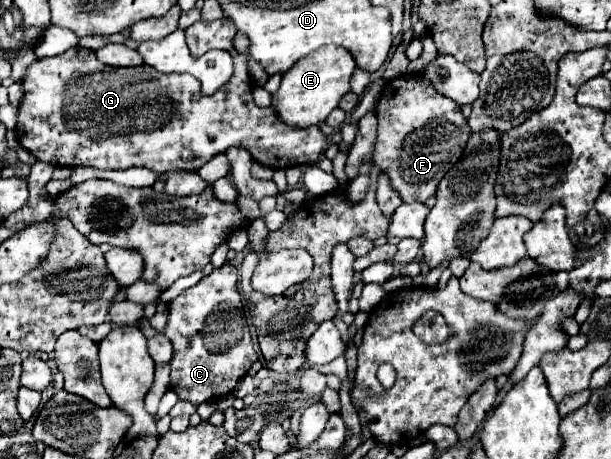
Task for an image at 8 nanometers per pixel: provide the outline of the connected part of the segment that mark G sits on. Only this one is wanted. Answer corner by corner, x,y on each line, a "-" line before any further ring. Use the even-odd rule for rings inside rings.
230,19
198,21
185,31
190,53
202,55
210,49
226,49
234,57
234,75
222,85
214,95
204,95
200,81
184,73
162,73
150,65
138,67
110,67
96,59
96,53
84,47
72,47
62,55
46,57
34,61
26,71
26,81
22,81
24,99
18,107
16,135
24,149
28,149
38,161
46,161
54,167
76,167
88,165
98,169
128,169
128,167
148,167
158,175
170,169
196,171
206,161
222,155
230,147
238,145
250,151
252,159
270,165
272,169
288,169
294,165
312,165
328,147
328,137
316,127
298,129
284,123
274,107
258,107
252,99
252,83
248,75
248,55
234,49
232,39
236,35
234,23
-
184,149
194,153
192,161
184,161
180,155

